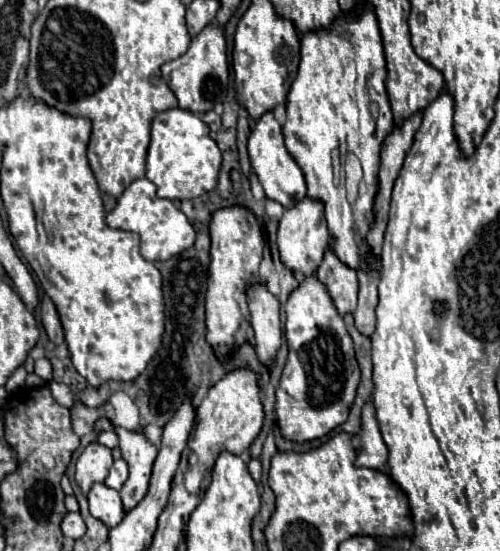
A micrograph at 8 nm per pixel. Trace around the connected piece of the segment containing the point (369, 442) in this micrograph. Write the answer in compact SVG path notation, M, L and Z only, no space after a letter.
M366 403L362 411L362 433L360 433L360 449L358 449L356 465L384 471L386 459L388 459L388 449L380 435L374 405Z

